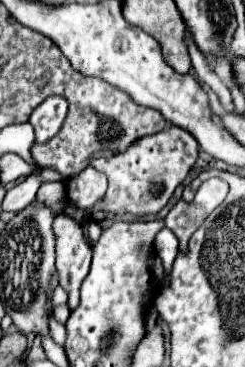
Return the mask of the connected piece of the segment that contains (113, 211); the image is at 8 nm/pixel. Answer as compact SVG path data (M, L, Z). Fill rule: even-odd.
M168 125L164 131L156 135L138 139L124 153L118 153L110 159L92 159L90 165L108 177L108 191L94 207L86 209L86 217L100 223L110 219L114 221L124 213L132 213L132 215L158 213L168 203L174 189L184 181L184 177L196 163L198 153L200 153L200 147L188 131ZM154 187L162 187L162 191L156 197L152 193Z

